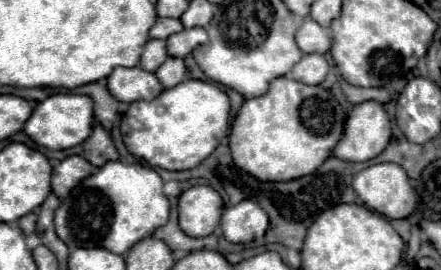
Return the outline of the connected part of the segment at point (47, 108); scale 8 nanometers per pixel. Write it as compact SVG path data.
M55 93L41 101L25 123L25 133L41 147L69 149L83 143L93 127L93 101L87 95Z

